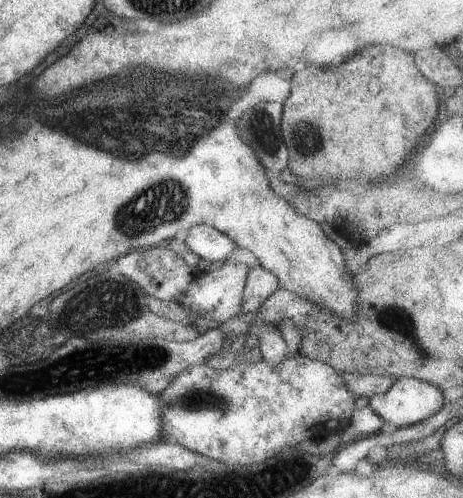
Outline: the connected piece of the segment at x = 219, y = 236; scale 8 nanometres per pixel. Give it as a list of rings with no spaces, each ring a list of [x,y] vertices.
[[[192,224],[181,239],[192,253],[214,265],[225,262],[236,247],[228,236],[204,224]]]

